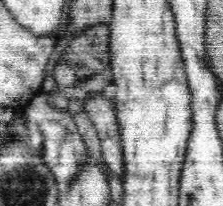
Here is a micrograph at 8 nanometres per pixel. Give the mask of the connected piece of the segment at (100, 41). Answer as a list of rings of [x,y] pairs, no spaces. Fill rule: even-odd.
[[[97,23],[86,27],[70,44],[68,61],[78,79],[85,79],[109,68],[111,61],[110,25]]]

